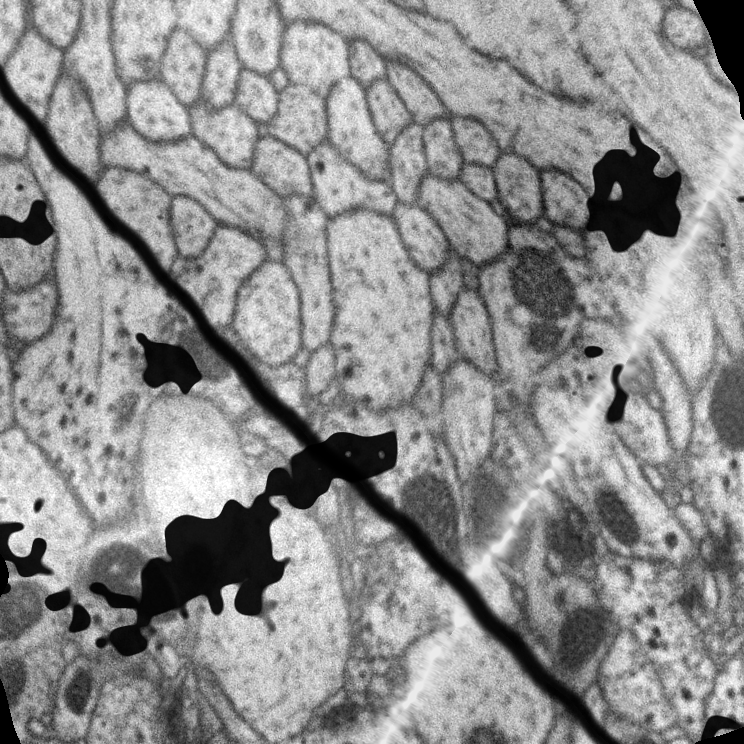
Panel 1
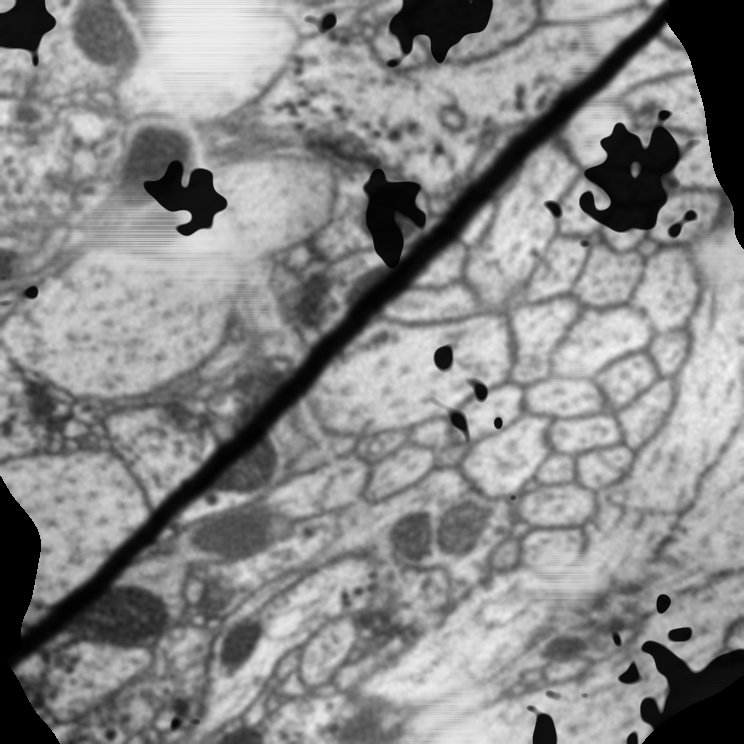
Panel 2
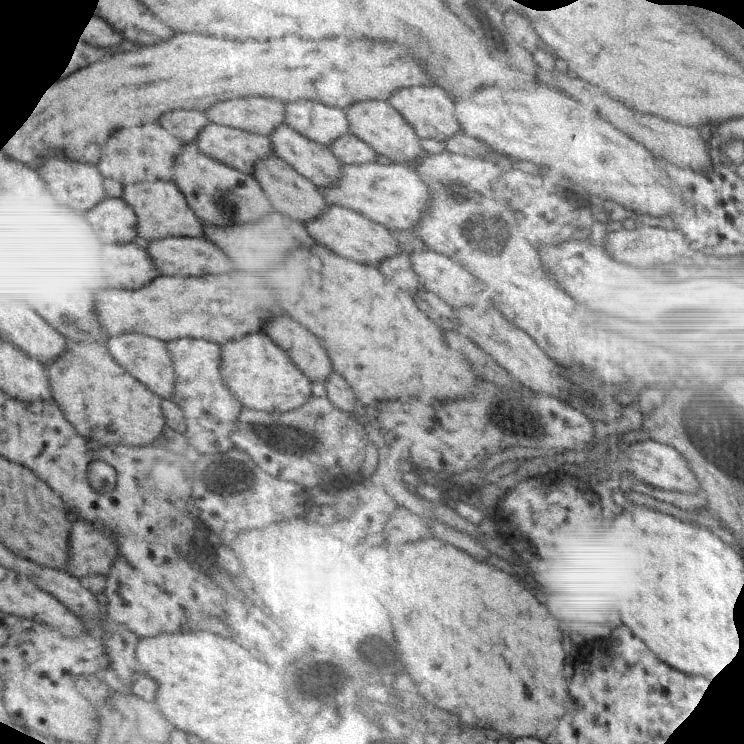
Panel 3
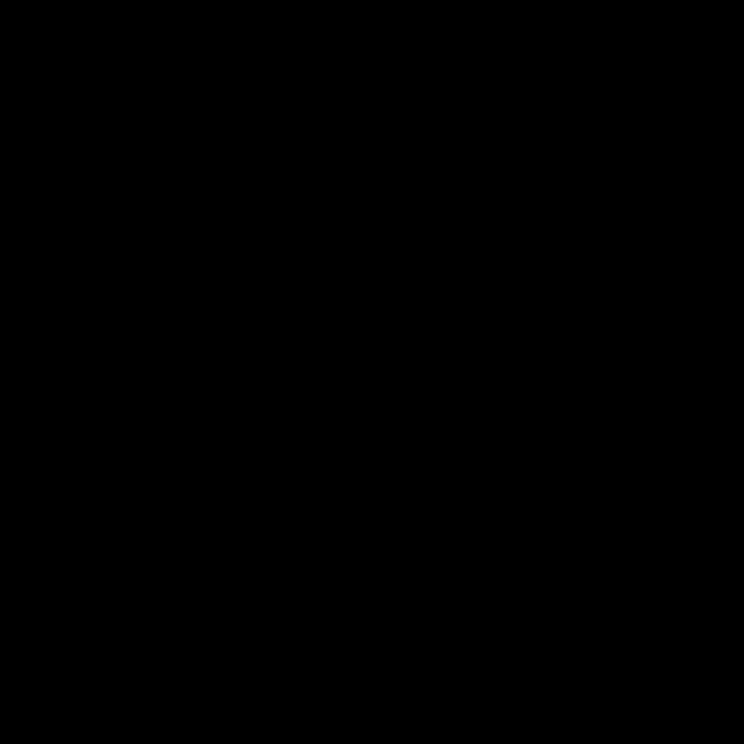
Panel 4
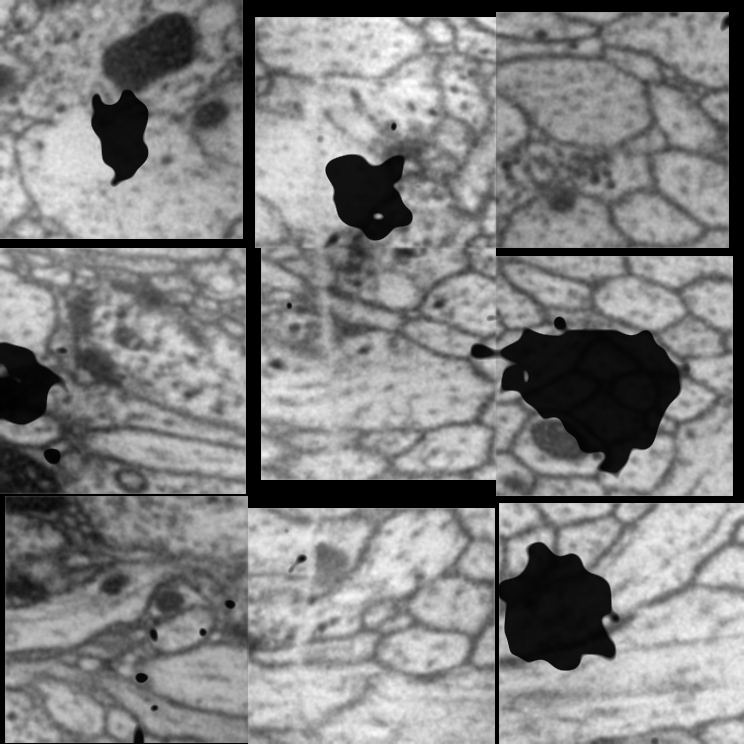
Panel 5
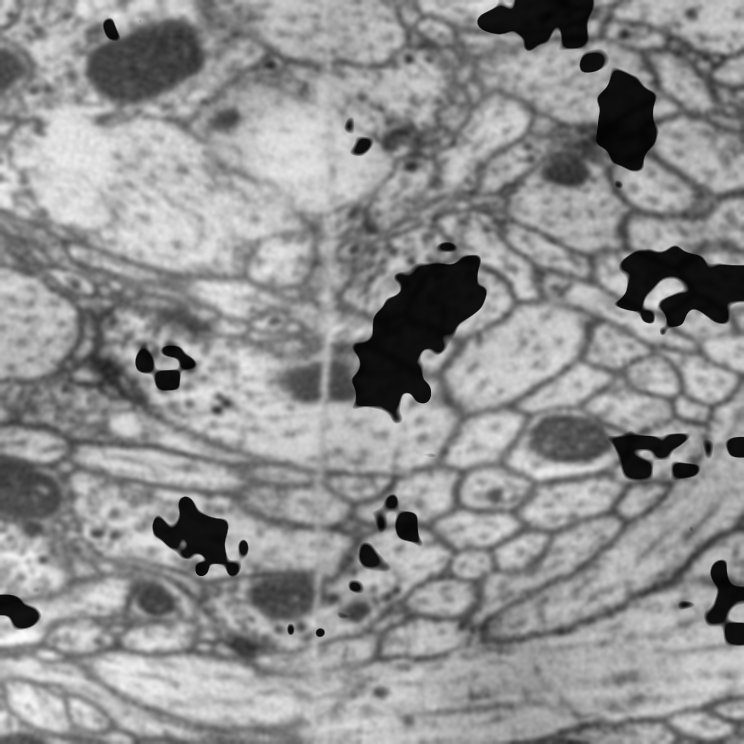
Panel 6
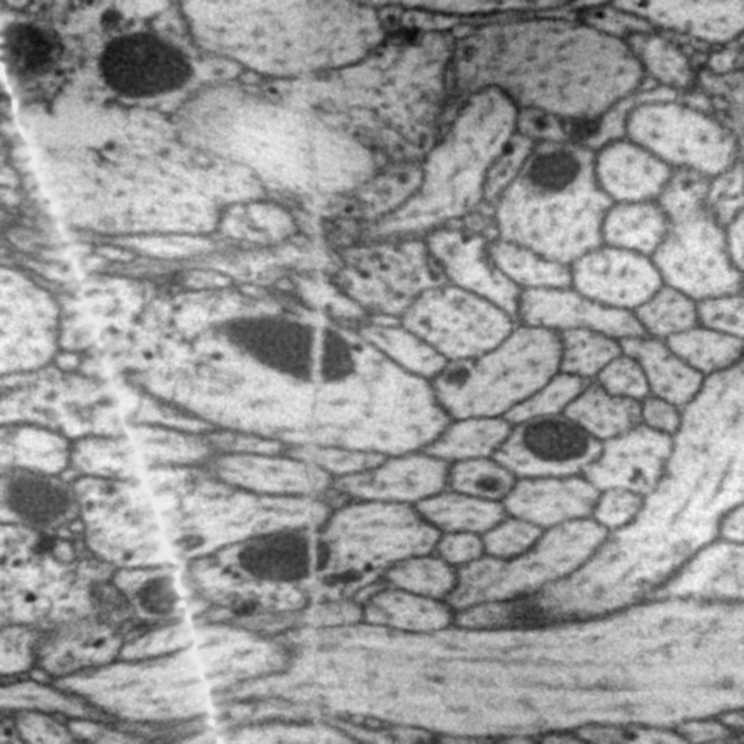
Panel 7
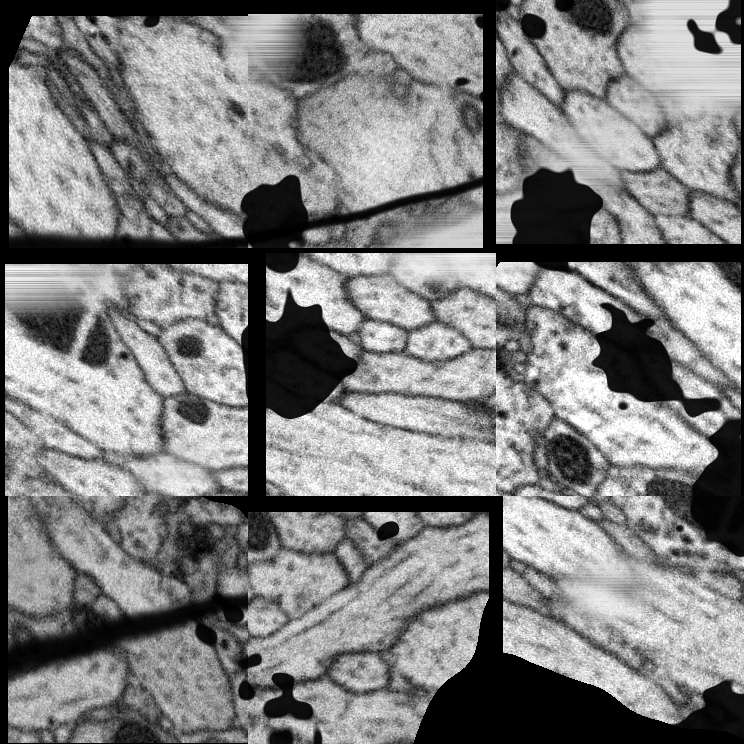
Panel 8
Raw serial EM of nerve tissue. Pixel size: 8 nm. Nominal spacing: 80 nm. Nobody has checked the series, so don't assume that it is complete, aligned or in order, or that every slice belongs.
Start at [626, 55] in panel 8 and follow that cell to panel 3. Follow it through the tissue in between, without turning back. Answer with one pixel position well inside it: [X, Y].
[22, 376]

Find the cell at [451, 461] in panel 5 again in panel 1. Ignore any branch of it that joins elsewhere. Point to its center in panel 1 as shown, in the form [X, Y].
[426, 244]

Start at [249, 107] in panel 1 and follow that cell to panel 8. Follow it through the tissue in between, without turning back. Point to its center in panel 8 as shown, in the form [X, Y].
[598, 228]

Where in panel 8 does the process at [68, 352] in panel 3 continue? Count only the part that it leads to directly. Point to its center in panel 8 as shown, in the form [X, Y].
[576, 37]

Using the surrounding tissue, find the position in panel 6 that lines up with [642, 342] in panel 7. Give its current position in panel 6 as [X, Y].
[666, 344]

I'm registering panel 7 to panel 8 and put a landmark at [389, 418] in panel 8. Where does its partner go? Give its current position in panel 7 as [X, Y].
[494, 625]

